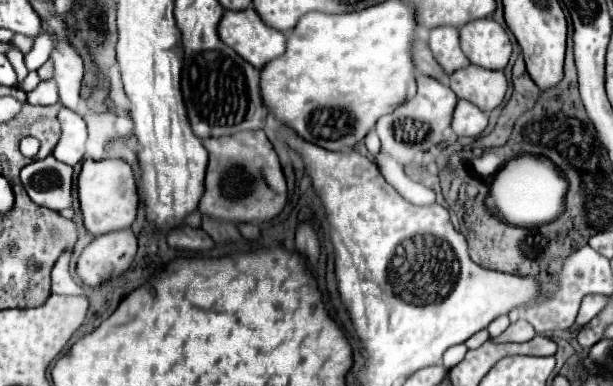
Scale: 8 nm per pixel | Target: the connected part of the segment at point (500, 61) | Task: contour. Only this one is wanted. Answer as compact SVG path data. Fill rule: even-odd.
M476 19L460 29L462 51L472 65L484 69L504 69L512 55L512 43L508 33L492 19Z

